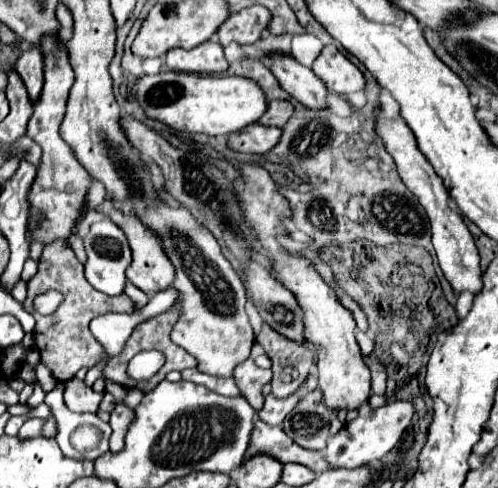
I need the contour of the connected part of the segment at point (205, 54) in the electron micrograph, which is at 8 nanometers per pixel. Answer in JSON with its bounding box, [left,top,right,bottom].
[166,40,228,74]

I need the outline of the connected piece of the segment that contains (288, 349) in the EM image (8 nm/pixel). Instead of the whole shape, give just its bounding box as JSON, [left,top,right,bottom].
[256,324,312,398]

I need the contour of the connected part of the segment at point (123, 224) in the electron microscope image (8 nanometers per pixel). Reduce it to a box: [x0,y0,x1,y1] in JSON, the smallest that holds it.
[98,200,174,294]

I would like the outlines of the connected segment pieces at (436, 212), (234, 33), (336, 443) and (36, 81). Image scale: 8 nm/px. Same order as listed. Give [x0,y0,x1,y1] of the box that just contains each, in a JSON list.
[[376,116,482,294],[218,6,270,46],[324,400,414,468],[16,48,44,104]]

